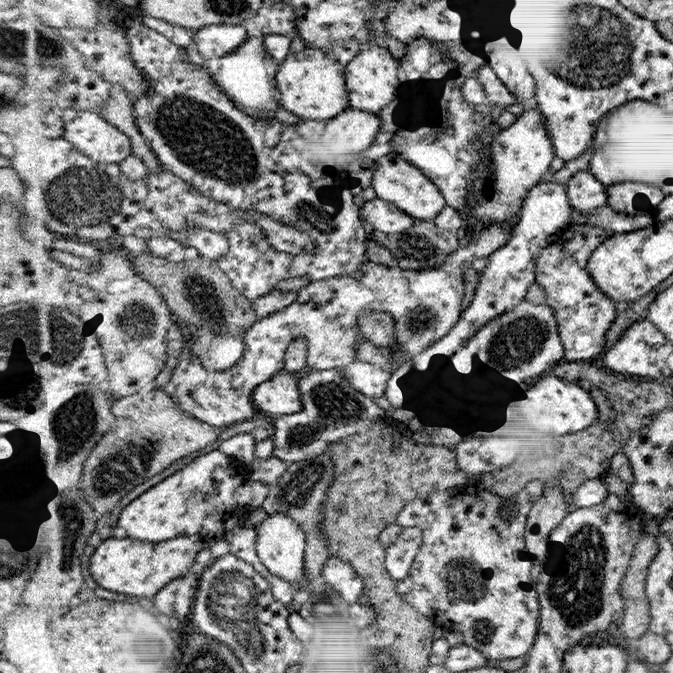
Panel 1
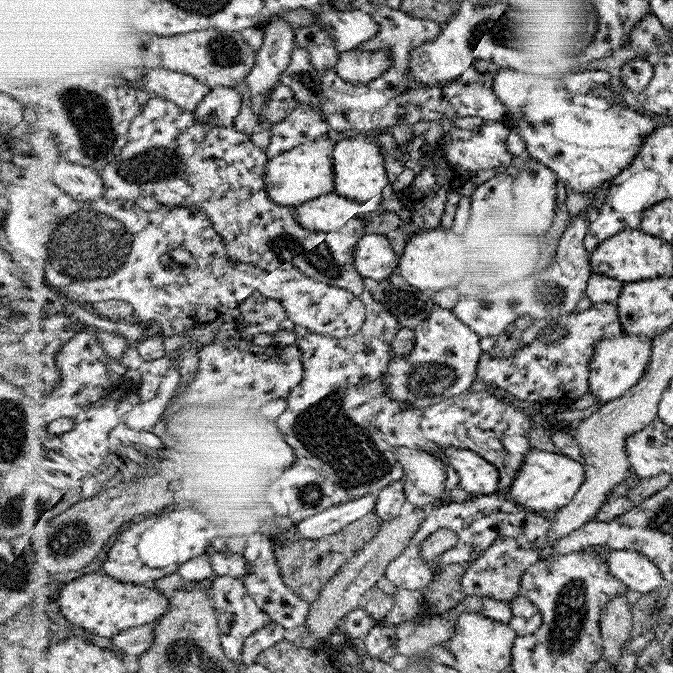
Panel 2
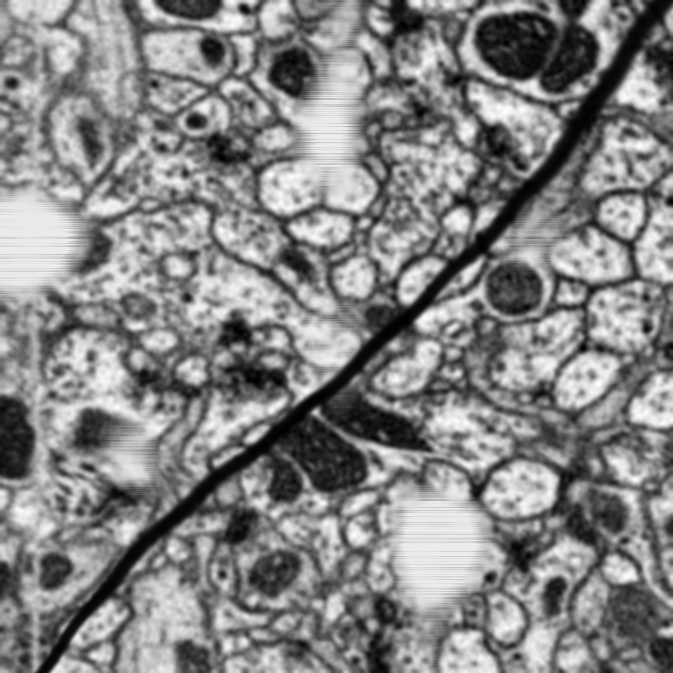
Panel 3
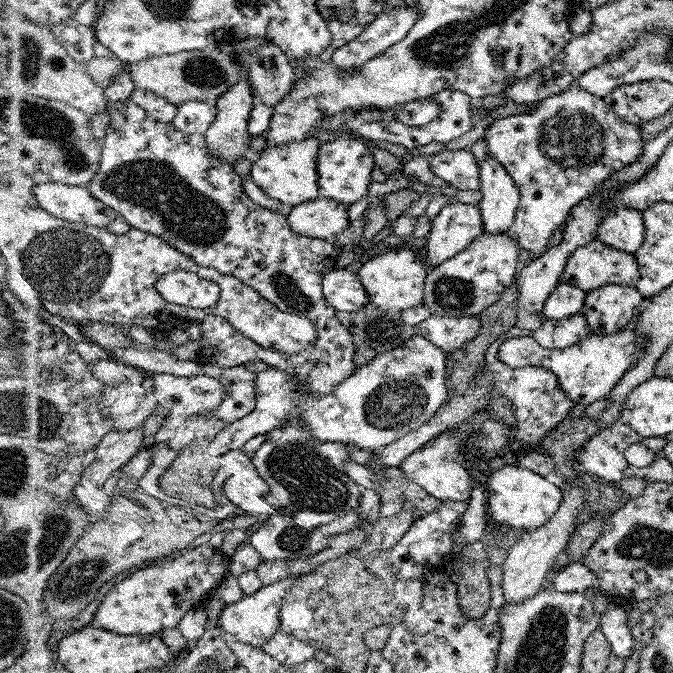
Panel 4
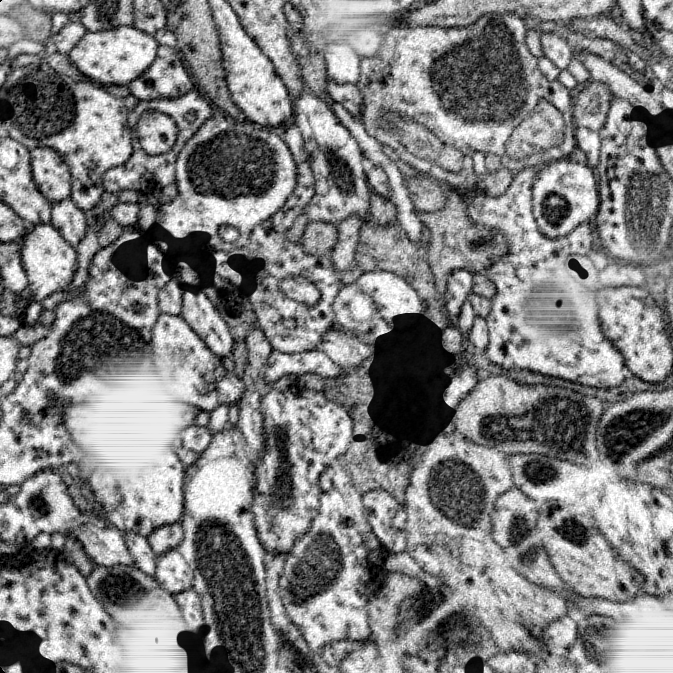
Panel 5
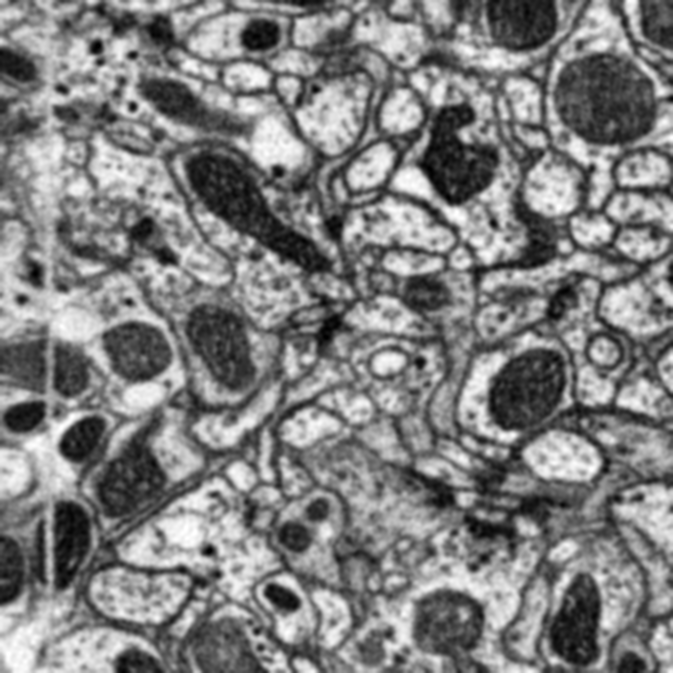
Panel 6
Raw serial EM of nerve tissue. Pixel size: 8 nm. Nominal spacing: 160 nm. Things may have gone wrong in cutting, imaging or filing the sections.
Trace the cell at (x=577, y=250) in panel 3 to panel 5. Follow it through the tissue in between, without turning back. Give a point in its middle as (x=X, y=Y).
(x=9, y=178)

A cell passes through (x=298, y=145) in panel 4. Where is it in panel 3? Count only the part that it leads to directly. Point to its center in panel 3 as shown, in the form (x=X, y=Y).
(x=289, y=188)

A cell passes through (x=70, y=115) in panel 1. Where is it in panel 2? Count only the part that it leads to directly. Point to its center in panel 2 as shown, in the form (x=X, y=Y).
(x=85, y=184)

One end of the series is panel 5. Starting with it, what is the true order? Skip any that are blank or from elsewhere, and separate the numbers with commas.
5, 6, 1, 4, 2, 3

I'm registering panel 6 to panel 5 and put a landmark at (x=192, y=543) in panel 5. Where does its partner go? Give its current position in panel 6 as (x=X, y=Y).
(x=260, y=112)

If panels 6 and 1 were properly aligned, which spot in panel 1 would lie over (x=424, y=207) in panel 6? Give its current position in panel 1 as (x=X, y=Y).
(x=411, y=162)

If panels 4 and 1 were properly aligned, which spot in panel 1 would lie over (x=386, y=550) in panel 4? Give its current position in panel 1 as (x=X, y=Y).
(x=422, y=468)

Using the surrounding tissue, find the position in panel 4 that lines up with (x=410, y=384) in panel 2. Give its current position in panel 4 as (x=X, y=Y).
(x=377, y=412)

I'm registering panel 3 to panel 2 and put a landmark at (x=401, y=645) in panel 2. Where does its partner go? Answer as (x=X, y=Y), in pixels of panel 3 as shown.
(x=383, y=649)

